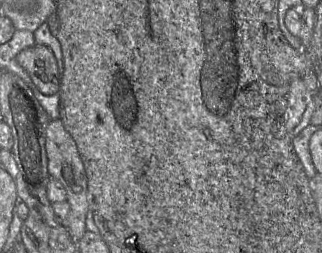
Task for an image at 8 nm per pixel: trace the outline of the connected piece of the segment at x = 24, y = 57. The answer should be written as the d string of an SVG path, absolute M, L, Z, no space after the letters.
M36 44L26 48L17 55L17 61L43 94L59 94L61 72L49 47Z

